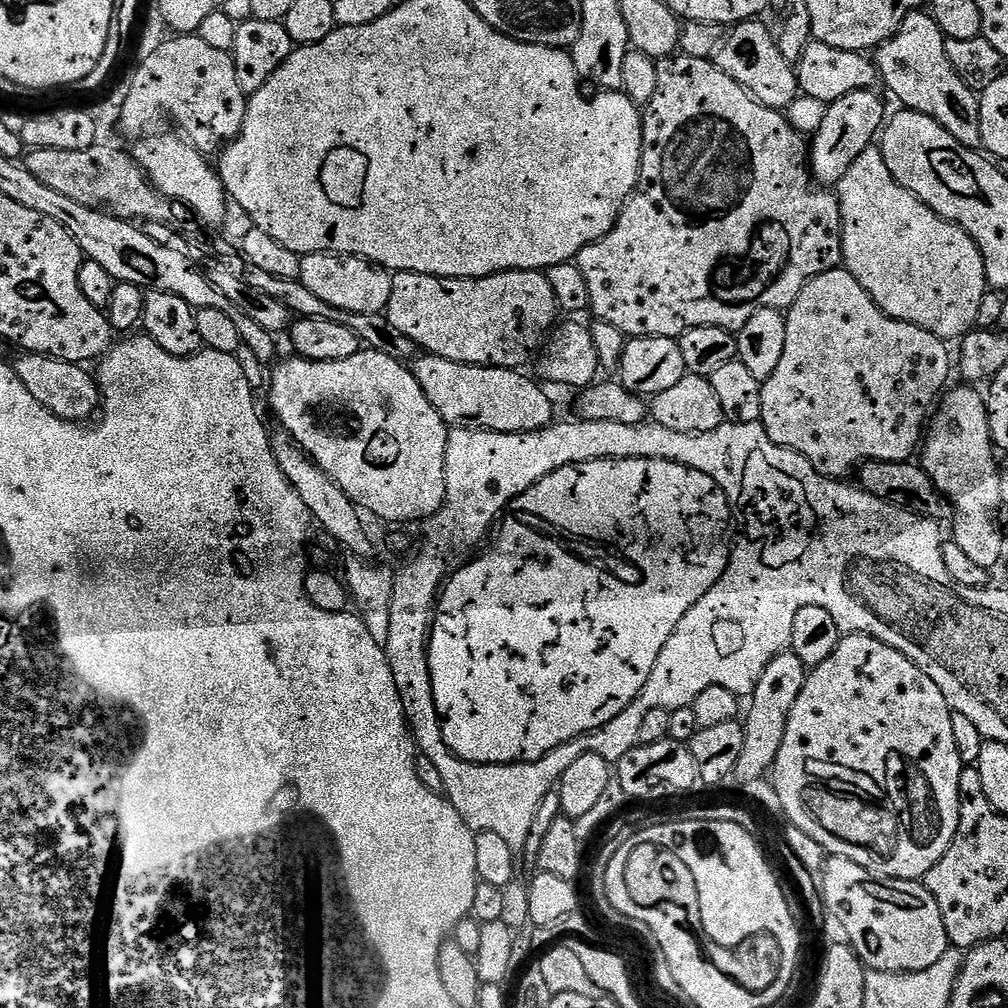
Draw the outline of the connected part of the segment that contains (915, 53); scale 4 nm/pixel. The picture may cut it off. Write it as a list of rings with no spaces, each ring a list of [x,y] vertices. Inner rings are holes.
[[[924,10],[910,13],[900,29],[875,49],[874,63],[882,84],[904,103],[901,105],[907,111],[934,118],[934,122],[958,138],[962,146],[981,147],[980,97],[958,78],[954,66],[950,66],[950,58],[946,58],[946,38],[931,14]]]

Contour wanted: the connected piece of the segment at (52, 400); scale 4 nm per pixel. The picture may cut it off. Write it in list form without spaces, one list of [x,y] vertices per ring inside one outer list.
[[[29,352],[20,354],[20,357],[14,361],[14,367],[22,386],[26,386],[26,390],[34,394],[36,401],[42,402],[42,406],[58,418],[73,422],[88,422],[97,415],[101,407],[100,388],[96,385],[95,378],[87,372],[84,364],[75,364],[69,360],[59,360],[53,356],[40,356],[36,352]]]

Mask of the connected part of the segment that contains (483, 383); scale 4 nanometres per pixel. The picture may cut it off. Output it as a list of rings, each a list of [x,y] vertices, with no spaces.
[[[420,354],[411,361],[410,371],[449,429],[541,432],[553,423],[551,398],[532,376],[533,381],[515,368],[483,368],[480,364],[459,364],[441,356]]]

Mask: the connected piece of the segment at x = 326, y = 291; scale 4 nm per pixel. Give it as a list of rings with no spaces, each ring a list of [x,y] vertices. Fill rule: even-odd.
[[[315,252],[300,258],[300,281],[322,302],[354,314],[384,312],[390,302],[393,273],[387,268],[361,260],[359,256],[341,256],[334,252]]]

